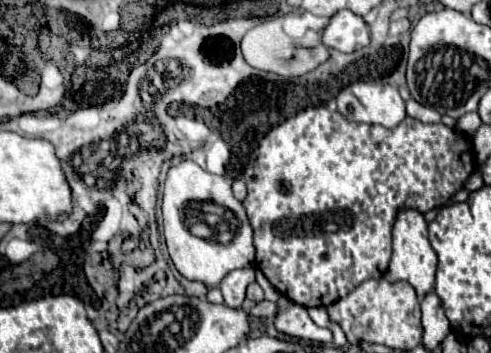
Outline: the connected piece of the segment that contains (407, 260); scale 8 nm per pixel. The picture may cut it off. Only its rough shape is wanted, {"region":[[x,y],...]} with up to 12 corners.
{"region":[[402,210],[384,278],[418,300],[434,290],[438,258],[424,216]]}

